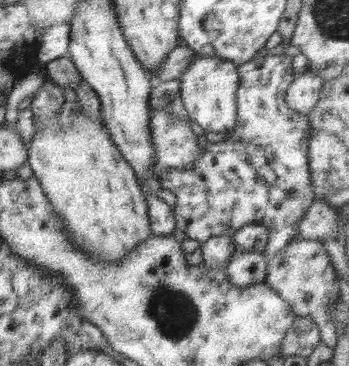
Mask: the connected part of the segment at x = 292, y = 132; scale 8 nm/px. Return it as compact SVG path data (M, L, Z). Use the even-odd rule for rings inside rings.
M285 53L279 55L266 54L264 57L256 56L253 60L245 62L238 66L238 89L237 89L237 120L235 128L231 134L227 135L227 139L221 144L210 143L206 151L203 152L203 156L197 159L196 163L192 163L191 166L183 169L168 168L162 172L159 172L159 182L161 182L162 188L167 188L174 192L177 197L176 206L174 208L175 221L177 221L176 228L182 230L187 237L198 240L201 243L205 240L209 240L211 237L216 236L230 236L234 234L249 223L259 223L267 227L270 232L268 238L268 245L264 250L264 254L269 258L275 256L278 252L281 252L281 248L285 248L287 244L291 244L297 238L297 228L301 222L301 218L305 216L305 212L311 204L315 203L315 191L313 191L313 184L311 184L311 173L309 172L309 157L308 157L308 140L311 136L311 127L309 126L309 117L307 113L300 113L287 105L285 101L285 94L289 86L295 80L295 69L293 69L293 56L289 56Z

